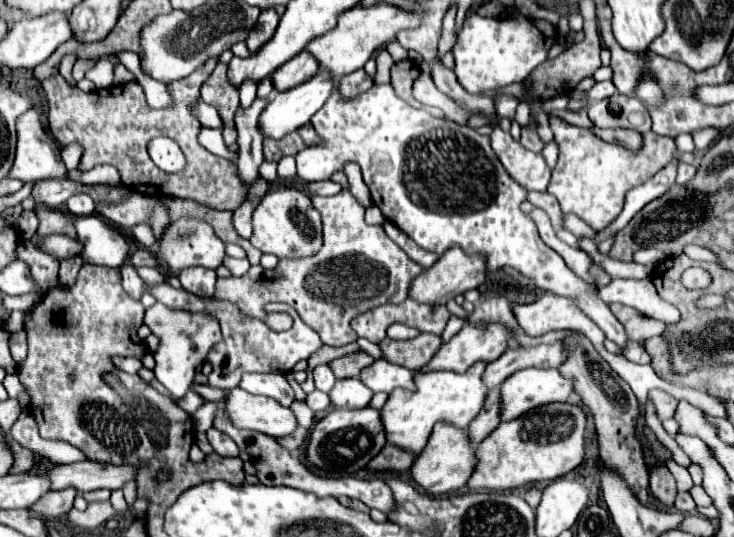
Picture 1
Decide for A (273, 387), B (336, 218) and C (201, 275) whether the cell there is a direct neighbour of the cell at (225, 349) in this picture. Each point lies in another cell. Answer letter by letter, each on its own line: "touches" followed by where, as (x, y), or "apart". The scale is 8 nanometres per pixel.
A: touches (259, 372)
B: touches (300, 318)
C: touches (196, 295)

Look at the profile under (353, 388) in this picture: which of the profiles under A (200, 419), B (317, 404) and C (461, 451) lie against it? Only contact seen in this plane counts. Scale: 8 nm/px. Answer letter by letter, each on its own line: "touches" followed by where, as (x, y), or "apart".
A: apart
B: touches (329, 400)
C: apart

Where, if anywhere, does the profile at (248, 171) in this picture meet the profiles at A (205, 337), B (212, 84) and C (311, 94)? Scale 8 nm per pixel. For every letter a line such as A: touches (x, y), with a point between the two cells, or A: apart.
A: apart
B: touches (235, 124)
C: touches (257, 120)

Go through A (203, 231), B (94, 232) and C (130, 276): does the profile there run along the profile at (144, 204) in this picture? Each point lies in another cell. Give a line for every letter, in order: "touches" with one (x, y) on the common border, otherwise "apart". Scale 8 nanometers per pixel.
A: touches (165, 230)
B: touches (109, 221)
C: apart

